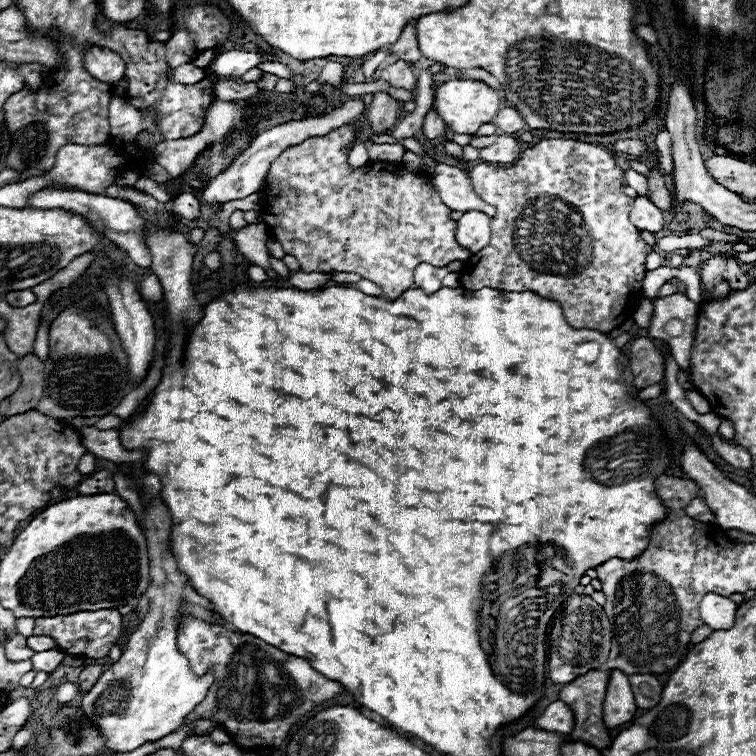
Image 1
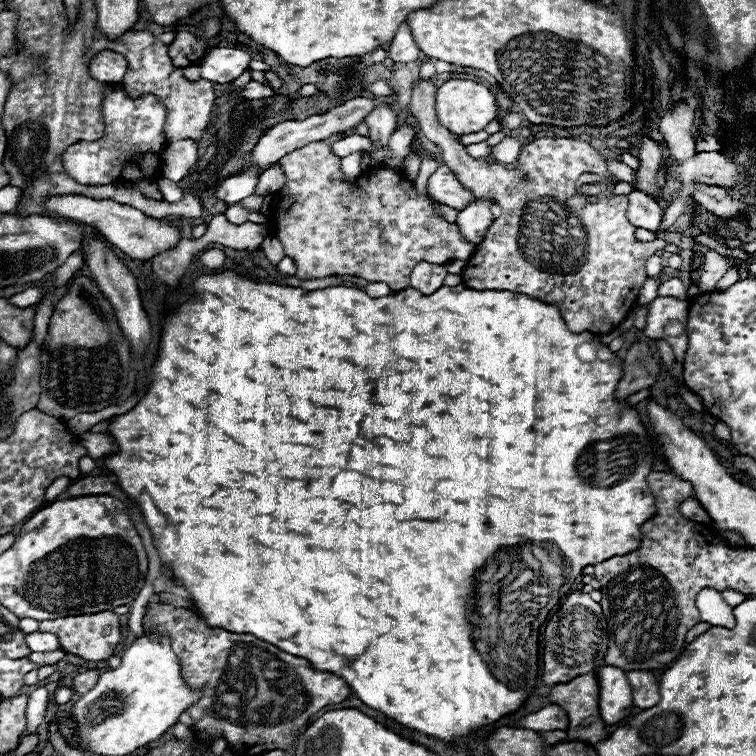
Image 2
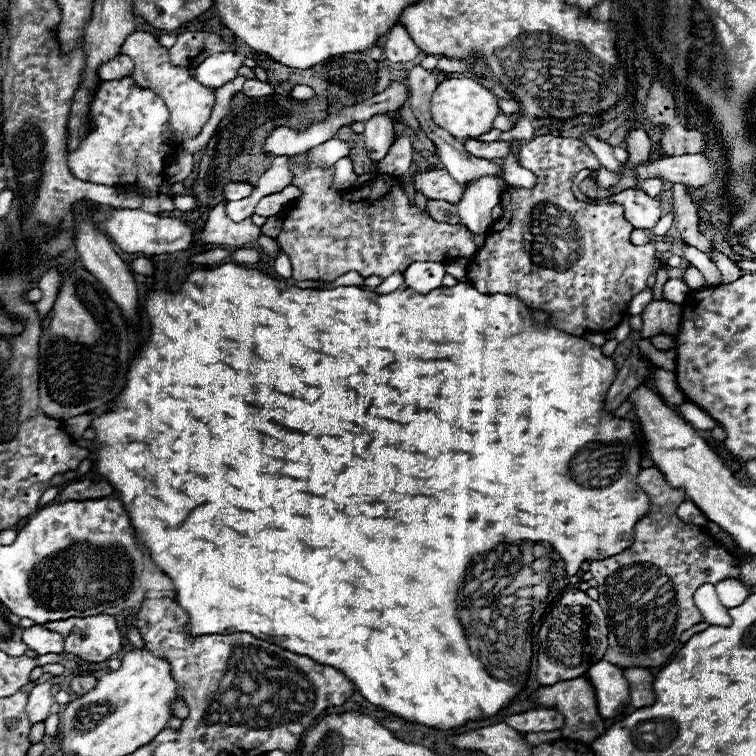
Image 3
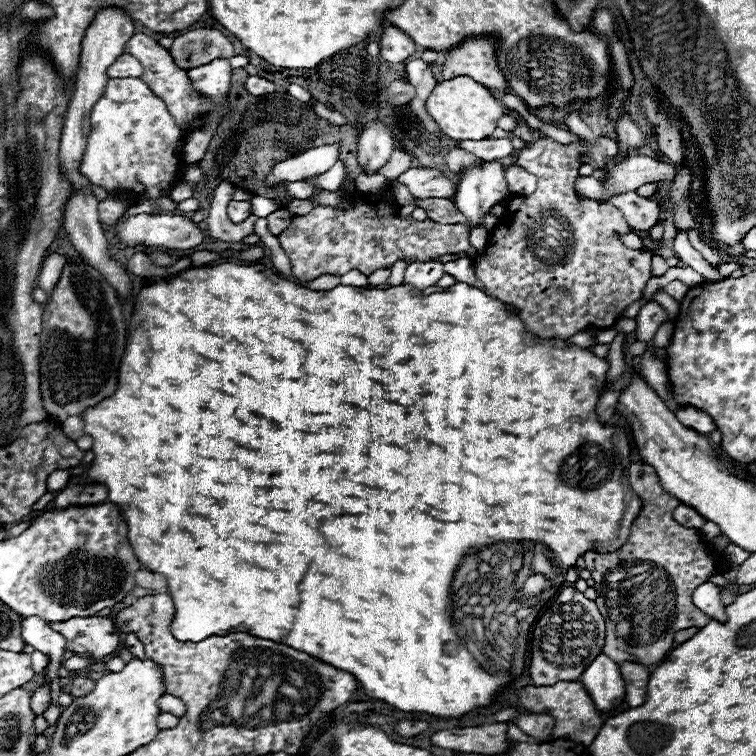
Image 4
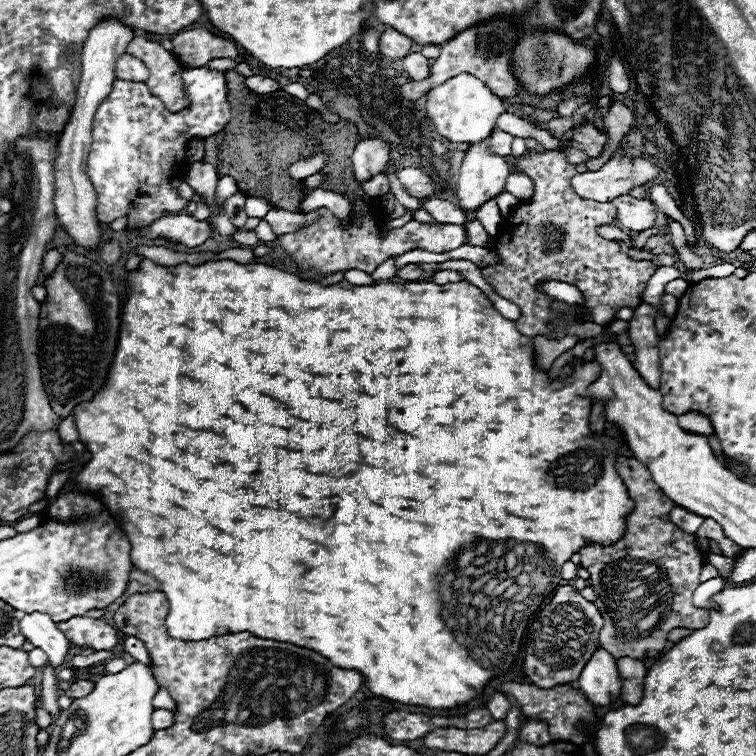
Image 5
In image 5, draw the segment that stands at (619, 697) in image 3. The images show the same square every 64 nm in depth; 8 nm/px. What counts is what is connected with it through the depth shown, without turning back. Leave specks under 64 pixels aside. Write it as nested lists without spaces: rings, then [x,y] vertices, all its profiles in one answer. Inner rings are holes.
[[[602,646],[586,662],[578,678],[578,688],[596,706],[608,706],[620,696],[620,674],[616,660]]]

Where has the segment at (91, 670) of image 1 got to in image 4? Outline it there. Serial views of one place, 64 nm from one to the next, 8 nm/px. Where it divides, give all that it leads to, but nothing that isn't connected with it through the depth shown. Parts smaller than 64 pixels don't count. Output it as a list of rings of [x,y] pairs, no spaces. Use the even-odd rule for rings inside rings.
[[[76,678],[76,680],[72,680],[72,696],[74,698],[80,698],[80,696],[84,696],[84,694],[90,694],[94,690],[94,682],[90,680],[90,678]]]

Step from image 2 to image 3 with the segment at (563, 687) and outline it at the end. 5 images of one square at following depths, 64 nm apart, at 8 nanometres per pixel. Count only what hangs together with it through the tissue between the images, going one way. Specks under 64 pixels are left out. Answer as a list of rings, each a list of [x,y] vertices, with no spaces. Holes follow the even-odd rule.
[[[576,678],[572,682],[556,682],[554,686],[542,686],[530,696],[530,700],[538,708],[554,708],[564,716],[564,726],[560,728],[564,738],[592,744],[606,730],[606,722],[602,720],[602,716],[598,714],[598,708],[596,708],[594,690],[586,678]]]

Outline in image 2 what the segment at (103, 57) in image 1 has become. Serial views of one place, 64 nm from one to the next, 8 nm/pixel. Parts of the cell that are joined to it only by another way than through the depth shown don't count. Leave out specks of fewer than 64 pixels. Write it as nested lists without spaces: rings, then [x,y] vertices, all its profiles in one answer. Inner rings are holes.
[[[104,50],[90,62],[90,76],[104,84],[120,84],[128,72],[128,60],[112,50]]]

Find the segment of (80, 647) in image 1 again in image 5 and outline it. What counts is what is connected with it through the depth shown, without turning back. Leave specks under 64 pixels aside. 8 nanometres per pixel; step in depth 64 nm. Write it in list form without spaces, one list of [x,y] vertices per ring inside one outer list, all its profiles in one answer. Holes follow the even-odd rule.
[[[76,616],[68,622],[60,622],[58,626],[60,630],[64,630],[64,634],[68,634],[70,644],[74,646],[88,646],[92,650],[112,650],[118,644],[116,630],[102,618]]]

